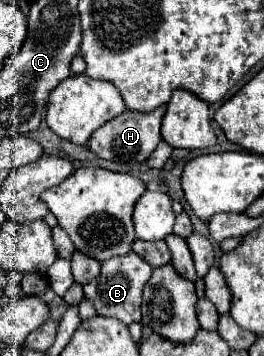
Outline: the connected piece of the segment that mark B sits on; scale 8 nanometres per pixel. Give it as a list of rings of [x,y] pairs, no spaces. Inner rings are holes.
[[[134,251],[108,259],[102,263],[102,273],[84,285],[84,295],[94,303],[96,313],[102,317],[116,317],[122,323],[130,325],[134,321],[140,321],[140,301],[142,301],[142,289],[148,283],[152,275],[152,267]]]

